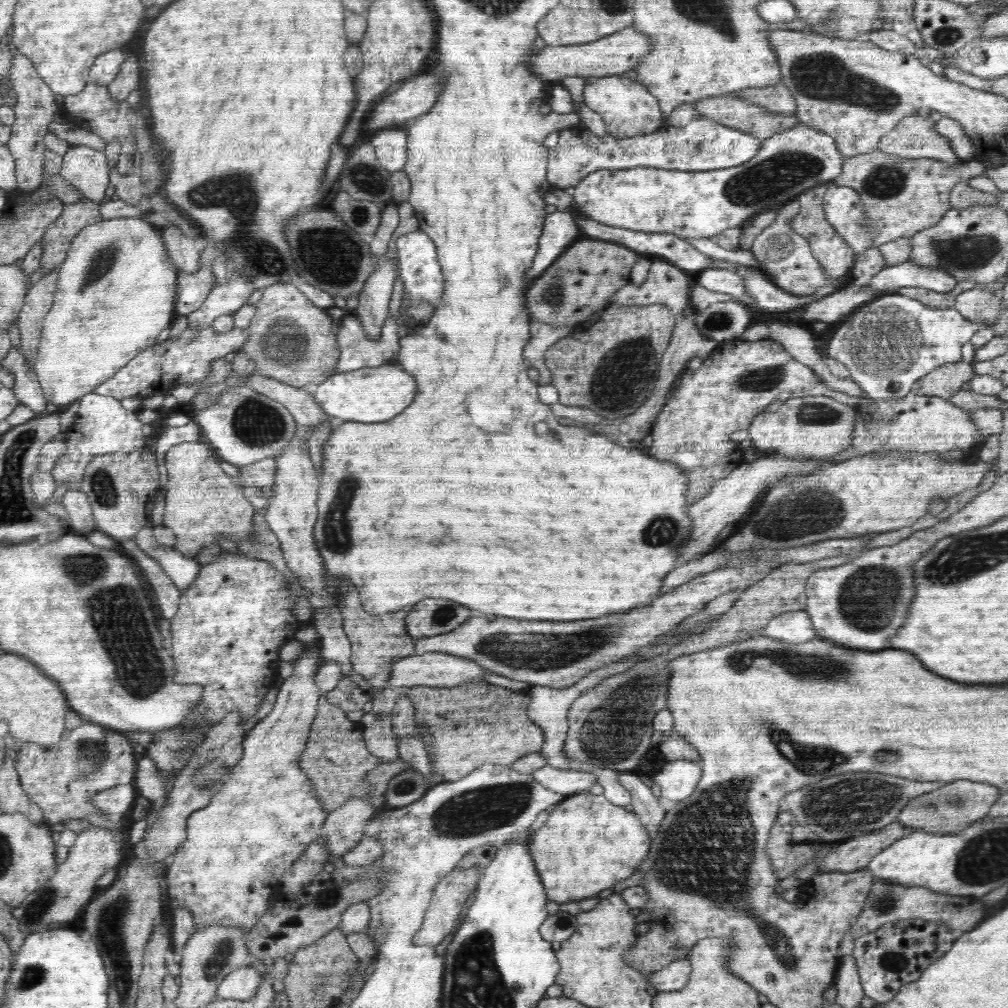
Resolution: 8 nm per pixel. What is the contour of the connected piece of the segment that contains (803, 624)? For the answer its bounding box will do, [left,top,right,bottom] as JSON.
[761,610,817,644]

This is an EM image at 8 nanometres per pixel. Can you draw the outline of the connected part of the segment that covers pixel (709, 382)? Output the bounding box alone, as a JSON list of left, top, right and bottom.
[648,338,862,506]

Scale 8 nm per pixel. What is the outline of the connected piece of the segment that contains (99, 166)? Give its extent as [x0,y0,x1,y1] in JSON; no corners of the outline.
[59,145,110,201]

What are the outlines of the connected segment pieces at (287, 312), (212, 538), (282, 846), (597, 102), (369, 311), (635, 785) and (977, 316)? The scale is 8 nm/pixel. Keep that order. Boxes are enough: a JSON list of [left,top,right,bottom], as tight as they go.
[[237,282,340,388],[162,441,257,558],[165,639,329,930],[582,77,664,138],[354,257,397,340],[617,772,666,838],[954,287,1004,327]]

